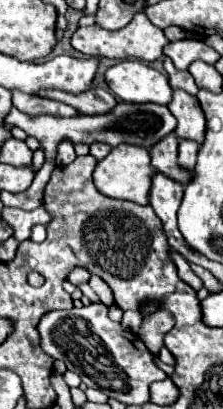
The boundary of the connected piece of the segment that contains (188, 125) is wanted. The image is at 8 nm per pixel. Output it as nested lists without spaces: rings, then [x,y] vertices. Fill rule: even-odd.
[[[177,89],[177,91],[173,91],[173,99],[167,107],[177,119],[175,135],[179,139],[189,139],[189,141],[203,145],[203,141],[205,141],[205,115],[199,107],[199,101],[193,95]]]

